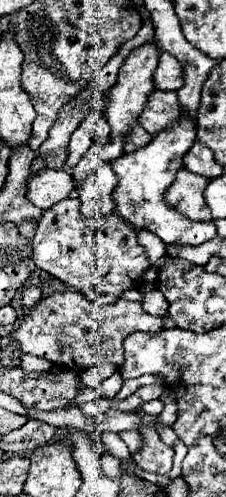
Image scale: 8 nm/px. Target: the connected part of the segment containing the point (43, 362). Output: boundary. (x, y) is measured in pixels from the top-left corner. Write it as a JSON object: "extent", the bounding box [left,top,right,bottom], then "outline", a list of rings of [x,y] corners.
{"extent":[20,354,52,372],"outline":[[[22,354],[20,359],[20,366],[22,369],[25,369],[25,371],[42,372],[48,371],[52,367],[52,363],[48,360],[34,356],[32,354]]]}

